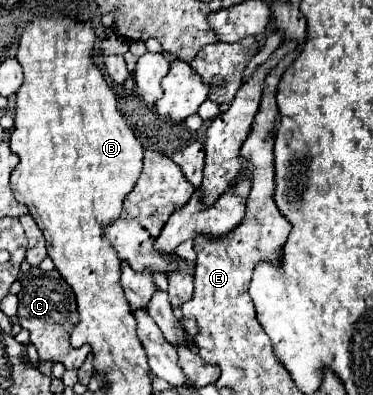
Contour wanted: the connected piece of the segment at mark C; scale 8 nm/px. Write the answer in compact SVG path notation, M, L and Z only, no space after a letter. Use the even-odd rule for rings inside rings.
M31 269L29 273L23 273L19 277L21 281L21 291L17 293L19 297L19 323L23 329L31 333L31 343L37 347L37 353L43 361L59 361L67 369L79 369L91 351L91 345L83 345L79 349L73 349L69 343L69 333L73 325L77 323L77 305L75 305L75 295L67 281L61 277L57 269L53 271L39 271Z

